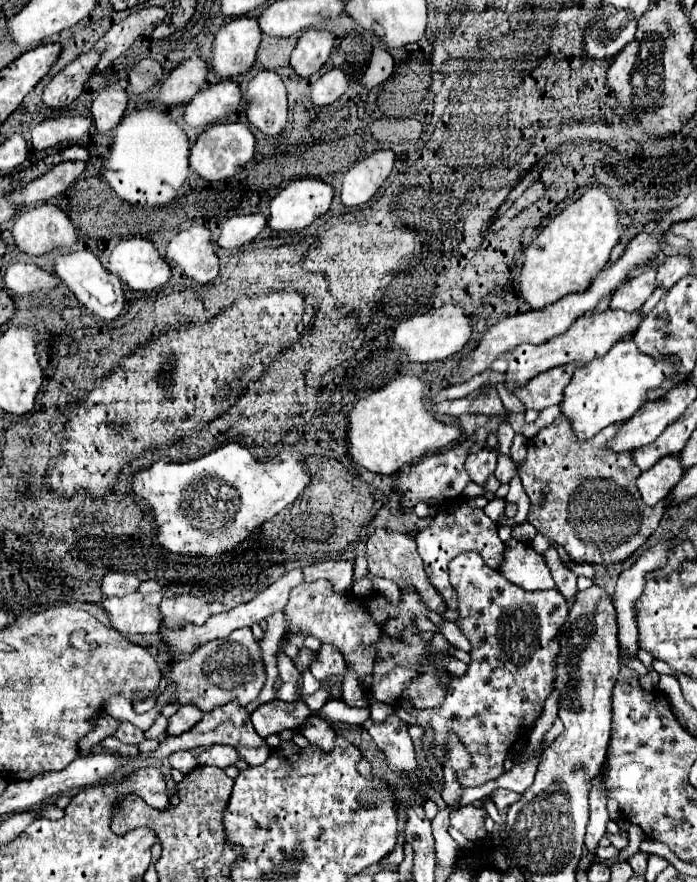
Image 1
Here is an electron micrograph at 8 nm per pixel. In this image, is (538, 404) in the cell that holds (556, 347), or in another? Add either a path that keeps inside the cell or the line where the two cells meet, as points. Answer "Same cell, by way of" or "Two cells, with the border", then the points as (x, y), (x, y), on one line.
Two cells, with the border (514, 393), (516, 389), (522, 389), (537, 374), (541, 374), (542, 371), (549, 370), (549, 368), (564, 366), (565, 364), (574, 364), (576, 367)

